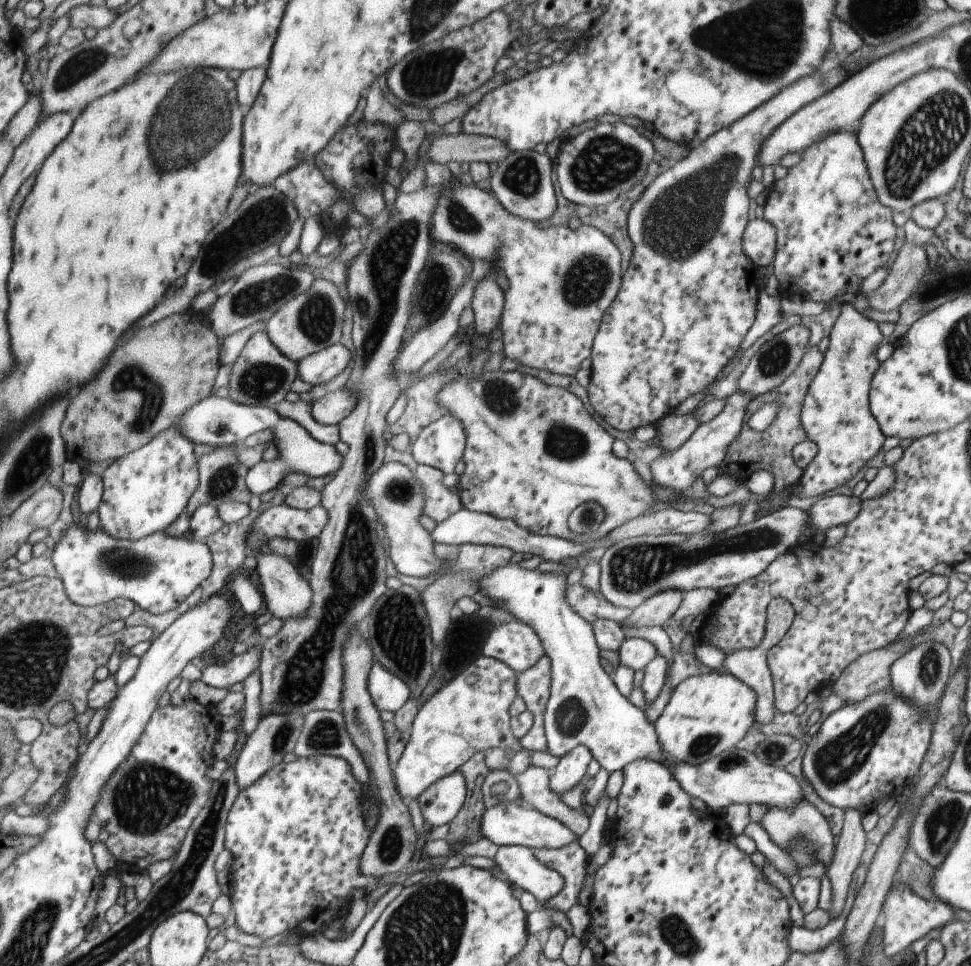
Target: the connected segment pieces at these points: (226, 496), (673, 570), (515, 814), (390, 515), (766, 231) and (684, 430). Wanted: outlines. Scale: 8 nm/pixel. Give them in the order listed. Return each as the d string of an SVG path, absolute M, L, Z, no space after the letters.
M235 443L225 444L225 447L218 447L208 454L203 454L200 458L197 458L197 467L199 470L199 485L192 493L186 508L166 529L166 532L173 537L184 537L184 534L189 530L190 519L199 506L210 503L218 508L222 503L249 503L252 498L253 494L245 481L249 468L238 461L238 451Z
M788 506L721 533L642 535L624 539L607 548L599 562L600 593L614 606L636 609L644 599L668 589L686 592L706 587L719 592L726 586L738 586L758 576L778 556L799 546L801 537L814 532L808 513Z
M502 803L498 806L486 808L481 816L481 833L498 846L522 845L535 849L559 849L568 846L578 837L556 818L546 816L530 806L516 803Z
M398 461L383 462L368 479L364 492L374 507L377 520L385 525L386 542L390 546L388 557L394 562L396 570L416 578L434 576L440 570L442 560L434 556L431 532L419 520L425 509L425 496L415 472Z
M766 219L750 220L742 237L744 254L758 268L770 268L775 257L776 239L776 229Z
M668 413L657 428L660 448L666 452L676 451L699 426L698 419L692 413L682 416Z

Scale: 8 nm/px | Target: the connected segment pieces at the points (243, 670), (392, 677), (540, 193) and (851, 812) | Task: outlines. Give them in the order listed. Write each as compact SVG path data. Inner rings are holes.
M254 645L225 664L208 665L201 672L201 680L207 685L228 690L238 682L244 682L254 670L259 668L262 645Z
M378 661L368 675L367 687L380 711L397 711L410 698L410 687Z
M534 149L514 150L498 163L496 172L491 174L490 186L500 204L518 218L540 224L556 212L557 198L552 183L552 165L546 153L538 153Z
M855 808L843 811L843 827L837 836L835 855L831 865L826 870L830 878L833 892L833 905L829 910L833 918L840 914L845 905L852 873L856 870L865 849L867 832L862 827L862 817L865 812Z

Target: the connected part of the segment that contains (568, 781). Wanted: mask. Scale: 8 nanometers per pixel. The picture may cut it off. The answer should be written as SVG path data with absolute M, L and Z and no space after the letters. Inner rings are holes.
M578 745L568 751L549 777L551 791L561 797L564 792L574 788L584 774L593 756L586 746Z

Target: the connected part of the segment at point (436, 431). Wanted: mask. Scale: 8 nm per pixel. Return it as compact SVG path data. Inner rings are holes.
M445 414L417 434L411 451L419 465L433 466L448 474L454 472L454 466L463 458L466 441L462 423Z

